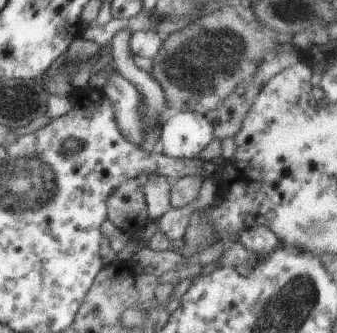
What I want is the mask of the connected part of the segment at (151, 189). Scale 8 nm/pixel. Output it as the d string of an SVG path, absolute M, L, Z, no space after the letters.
M158 173L148 175L148 183L142 187L150 220L158 222L161 216L169 211L172 182L168 177Z

